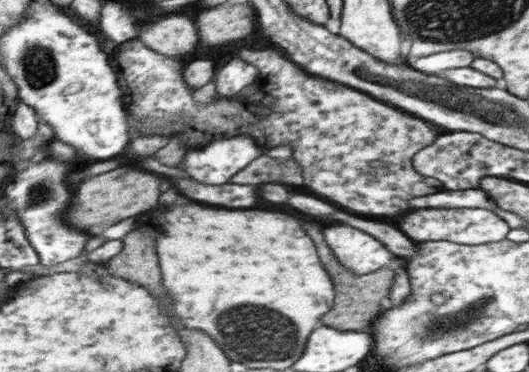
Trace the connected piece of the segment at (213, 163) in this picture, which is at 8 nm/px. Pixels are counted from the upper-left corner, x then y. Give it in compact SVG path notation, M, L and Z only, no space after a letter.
M232 137L208 143L201 151L186 151L185 171L205 183L227 183L229 177L245 169L253 159L266 152L253 137Z

